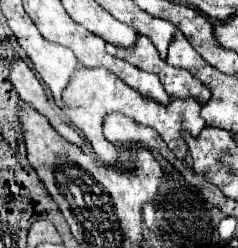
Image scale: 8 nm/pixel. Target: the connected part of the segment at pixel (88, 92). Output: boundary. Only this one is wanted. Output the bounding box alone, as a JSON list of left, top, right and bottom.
[63,67,206,167]

